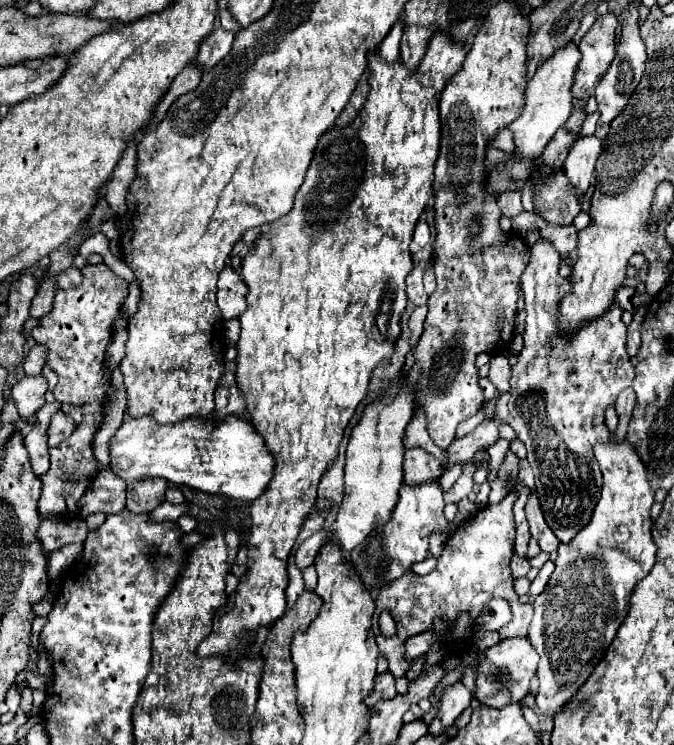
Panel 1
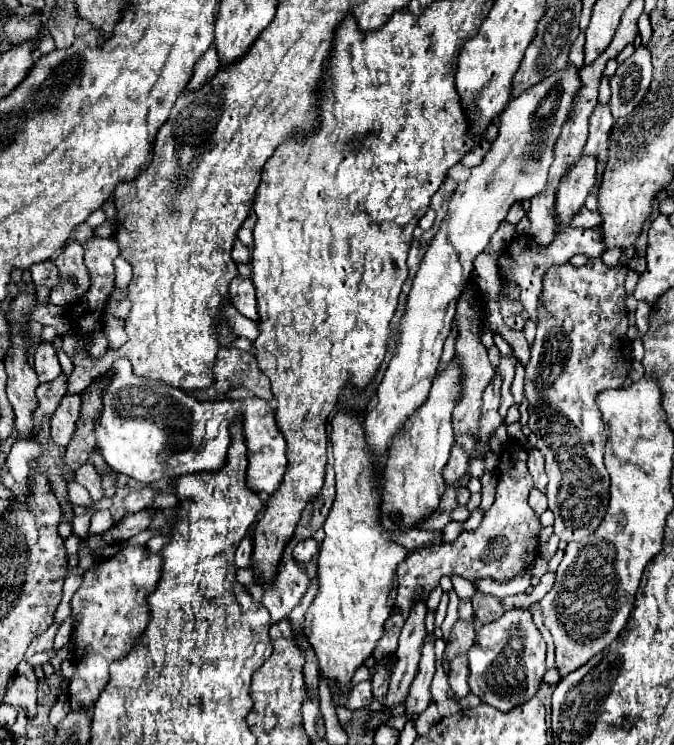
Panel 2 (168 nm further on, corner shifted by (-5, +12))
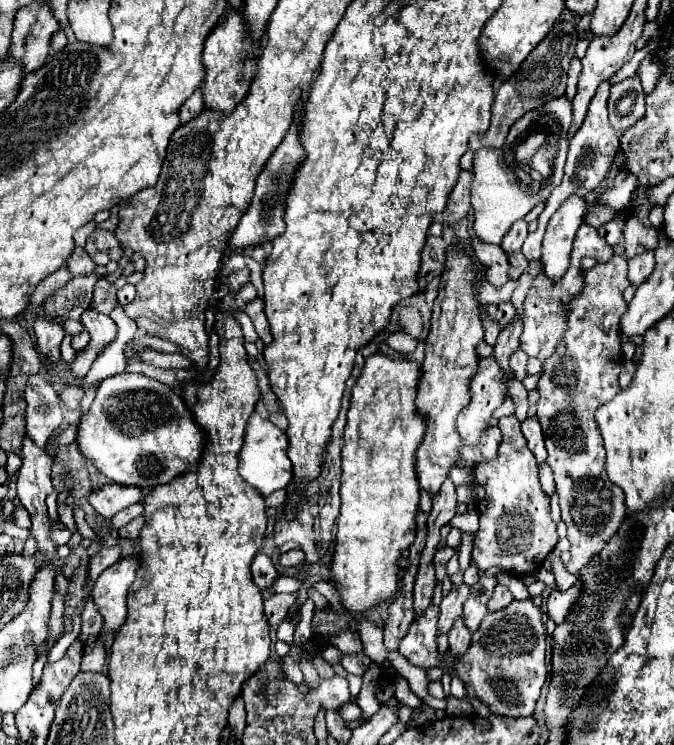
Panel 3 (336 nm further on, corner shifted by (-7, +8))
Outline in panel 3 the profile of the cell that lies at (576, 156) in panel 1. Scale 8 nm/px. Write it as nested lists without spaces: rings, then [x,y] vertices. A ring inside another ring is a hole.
[[[570,196],[550,218],[544,242],[542,242],[542,268],[548,274],[548,278],[556,280],[566,272],[570,264],[570,252],[574,234],[584,222],[584,212],[588,208],[588,202],[582,196]]]

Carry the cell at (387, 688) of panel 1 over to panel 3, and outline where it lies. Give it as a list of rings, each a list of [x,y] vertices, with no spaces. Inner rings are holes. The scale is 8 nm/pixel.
[[[346,702],[346,704],[342,704],[342,708],[340,708],[340,716],[342,716],[346,722],[356,720],[360,714],[362,714],[362,710],[360,710],[360,706],[358,706],[356,702]]]

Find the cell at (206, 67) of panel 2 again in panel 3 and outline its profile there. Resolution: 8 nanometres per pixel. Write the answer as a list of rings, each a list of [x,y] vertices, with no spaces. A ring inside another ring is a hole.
[[[198,88],[198,90],[182,104],[182,108],[180,108],[180,120],[182,120],[182,122],[188,122],[188,120],[194,118],[202,108],[204,108],[204,100],[202,100],[202,90]]]

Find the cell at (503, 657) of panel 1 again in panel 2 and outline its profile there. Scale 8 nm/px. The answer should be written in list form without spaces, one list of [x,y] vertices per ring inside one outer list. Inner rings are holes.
[[[512,608],[498,620],[484,624],[470,648],[470,678],[468,686],[482,702],[508,712],[530,700],[546,674],[546,642],[532,622],[528,608]]]

